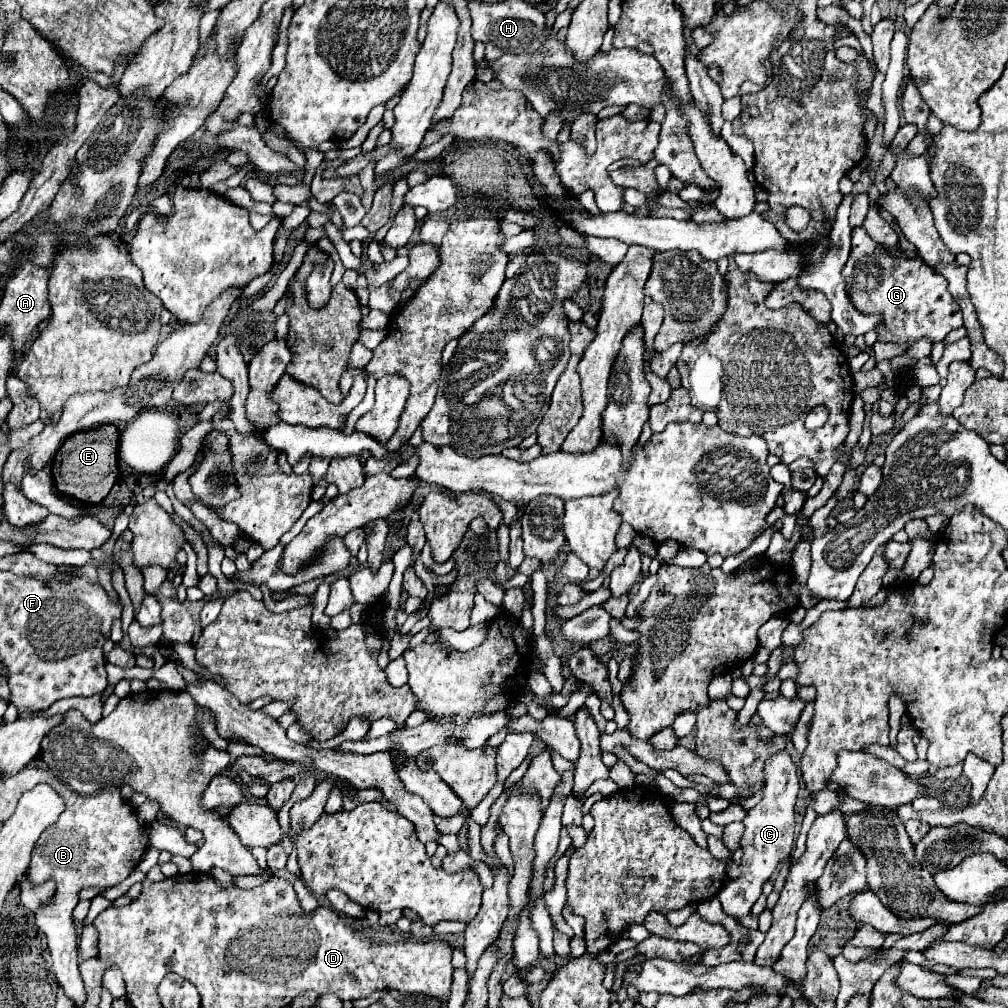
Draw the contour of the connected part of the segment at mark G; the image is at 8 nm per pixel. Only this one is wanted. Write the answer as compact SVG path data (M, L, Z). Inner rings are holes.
M863 228L853 230L853 246L849 260L843 268L847 290L853 304L865 314L883 314L885 326L877 330L879 342L913 344L925 336L931 342L941 342L951 330L963 326L959 304L947 290L947 280L933 272L919 258L895 258L883 250L881 244L871 240Z

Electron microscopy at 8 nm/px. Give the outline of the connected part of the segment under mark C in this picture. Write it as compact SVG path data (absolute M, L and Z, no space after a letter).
M787 750L775 752L769 756L765 762L765 788L763 788L763 798L757 806L747 810L747 816L743 818L745 832L741 838L741 848L745 852L743 862L741 862L741 872L743 876L735 882L727 882L717 898L723 904L723 912L733 916L733 918L743 918L751 912L755 900L761 896L761 886L765 880L771 878L775 868L791 856L791 846L795 838L795 800L799 792L799 774L797 768L787 754Z

